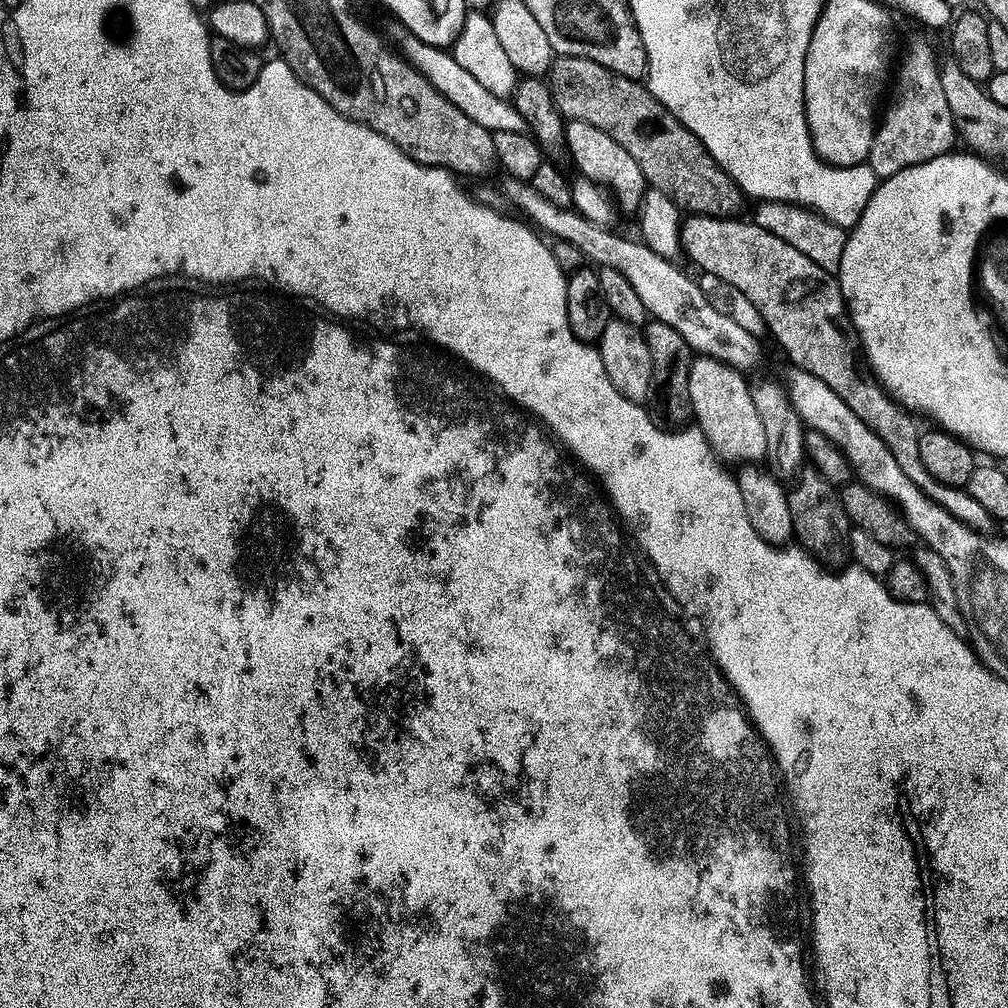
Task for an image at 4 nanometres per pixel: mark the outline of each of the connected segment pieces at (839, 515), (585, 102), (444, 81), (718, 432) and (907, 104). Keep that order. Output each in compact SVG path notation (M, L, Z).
M808 466L796 477L787 495L790 514L793 516L794 536L799 547L811 552L825 566L843 565L844 554L846 558L846 534L853 530L853 526L848 520L844 503L840 501L837 485L822 478L822 474Z
M561 56L553 59L550 73L553 101L565 121L586 122L610 134L630 158L642 168L649 189L656 189L680 208L681 213L694 216L717 216L719 220L741 215L746 197L734 178L718 166L706 146L640 80L625 76L590 62L590 58Z
M411 34L404 36L400 42L400 48L398 47L402 57L409 64L414 65L440 94L446 97L452 105L458 106L471 121L478 123L491 133L502 131L528 134L530 132L527 120L515 109L513 103L490 94L487 88L479 84L469 72L458 64L453 53L445 49L430 47L417 36Z
M709 356L693 359L690 374L690 398L692 415L699 431L703 432L716 459L725 465L759 465L768 455L766 450L766 430L758 409L754 406L754 388L747 384L745 373L721 360L711 360Z
M916 44L904 56L900 64L900 73L895 73L896 89L892 92L892 101L888 109L883 109L878 120L876 137L872 143L872 149L868 155L868 167L874 170L874 174L881 181L894 178L894 174L902 174L902 170L910 170L914 166L922 166L939 156L947 156L953 151L952 148L958 144L958 133L956 123L950 110L950 102L946 102L946 90L940 77L941 65L936 65L936 56L928 44Z

